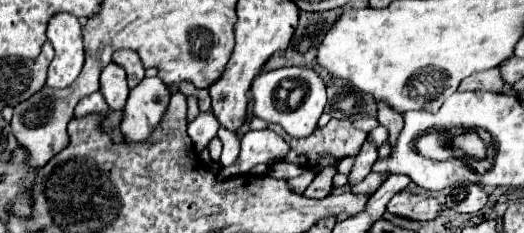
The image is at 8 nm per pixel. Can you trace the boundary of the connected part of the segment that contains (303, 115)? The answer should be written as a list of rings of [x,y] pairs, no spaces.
[[[276,68],[270,72],[262,72],[254,78],[252,88],[254,116],[266,122],[274,122],[286,130],[290,138],[306,138],[310,136],[326,106],[326,86],[322,78],[312,68]]]

